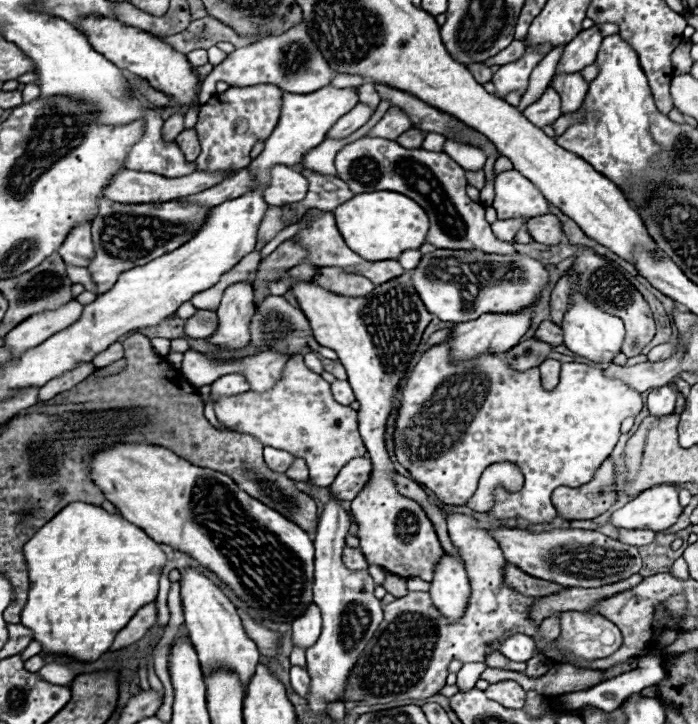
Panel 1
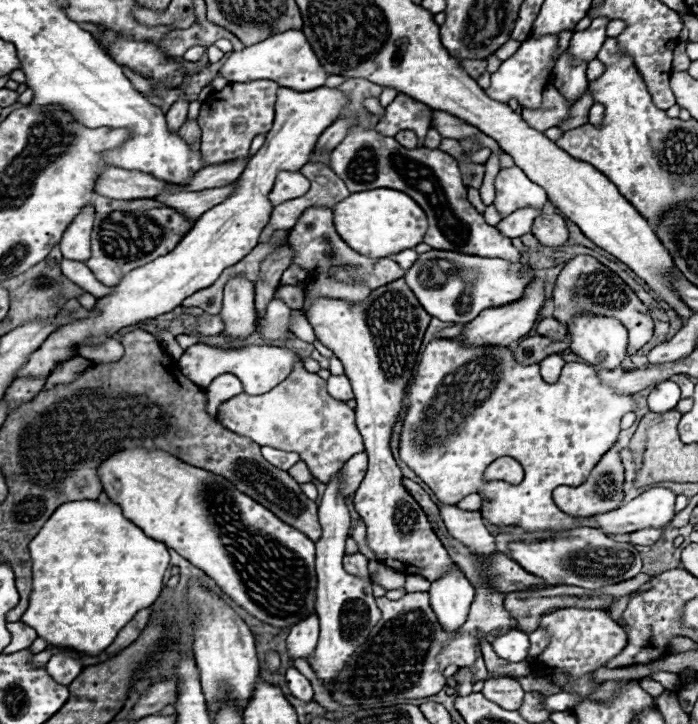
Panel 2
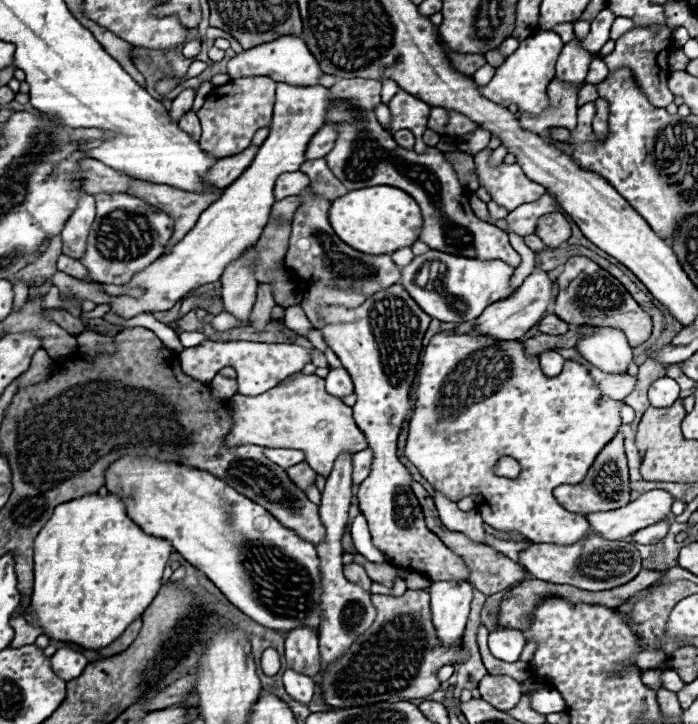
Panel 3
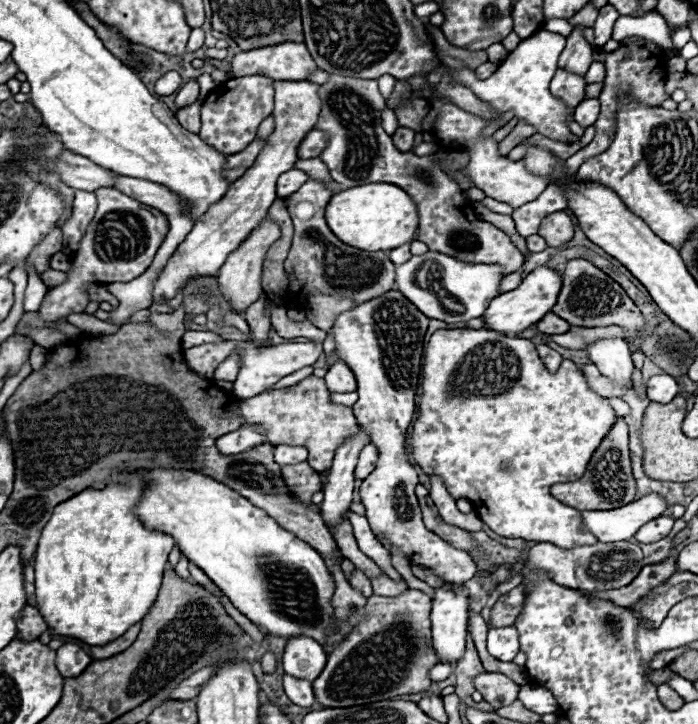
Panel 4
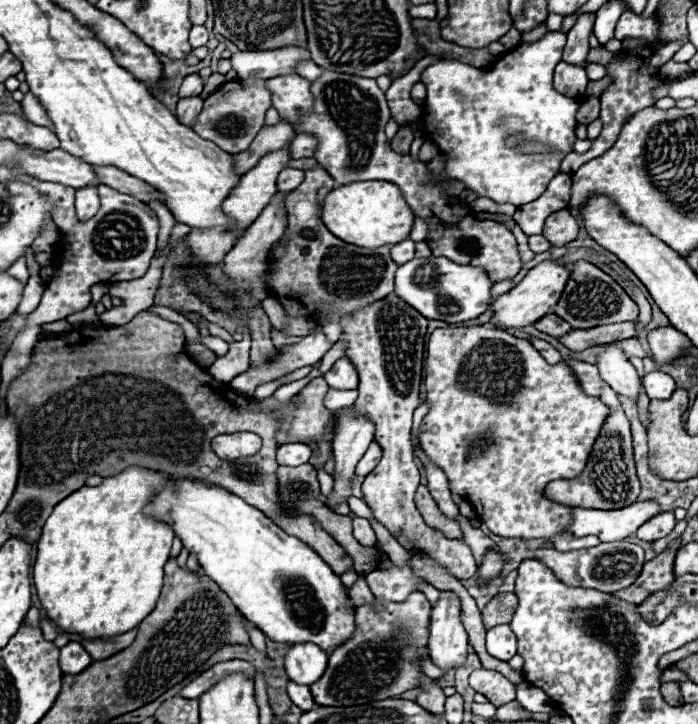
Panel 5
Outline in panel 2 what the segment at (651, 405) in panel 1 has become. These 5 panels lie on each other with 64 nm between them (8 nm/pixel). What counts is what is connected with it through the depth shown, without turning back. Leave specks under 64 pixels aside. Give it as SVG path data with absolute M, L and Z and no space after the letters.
M664 380L654 386L654 390L648 394L648 406L652 412L668 412L676 408L680 400L680 388L672 380Z

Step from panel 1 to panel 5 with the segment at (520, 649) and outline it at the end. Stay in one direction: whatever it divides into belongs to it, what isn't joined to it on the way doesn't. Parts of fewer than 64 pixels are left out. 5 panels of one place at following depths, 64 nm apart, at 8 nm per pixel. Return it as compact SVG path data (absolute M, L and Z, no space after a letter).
M494 626L492 630L488 630L486 648L490 656L508 662L516 654L516 636L510 626Z

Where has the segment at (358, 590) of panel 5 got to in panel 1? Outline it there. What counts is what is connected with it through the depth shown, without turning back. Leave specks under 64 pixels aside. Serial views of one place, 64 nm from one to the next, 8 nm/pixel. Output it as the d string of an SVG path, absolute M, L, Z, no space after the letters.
M344 546L344 556L342 556L344 564L352 570L366 570L368 568L368 562L364 558L364 554L358 550L358 548L350 548L350 546Z

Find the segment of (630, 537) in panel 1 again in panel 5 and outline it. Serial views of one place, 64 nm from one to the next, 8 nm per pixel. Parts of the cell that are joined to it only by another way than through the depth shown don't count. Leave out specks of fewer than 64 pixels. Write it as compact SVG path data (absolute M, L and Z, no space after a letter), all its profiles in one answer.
M672 510L670 512L660 512L658 516L648 520L646 524L642 524L642 528L636 532L636 536L646 540L646 542L652 542L652 540L668 536L672 532L674 524L676 524L676 518L674 518Z

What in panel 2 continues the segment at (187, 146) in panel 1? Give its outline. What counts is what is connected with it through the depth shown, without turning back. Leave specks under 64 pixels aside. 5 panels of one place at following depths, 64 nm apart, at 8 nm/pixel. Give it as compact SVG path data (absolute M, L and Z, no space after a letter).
M186 120L186 124L180 126L178 134L180 134L194 150L200 148L200 126L198 126L196 120Z

